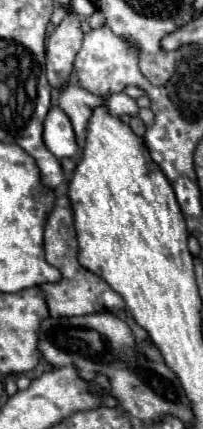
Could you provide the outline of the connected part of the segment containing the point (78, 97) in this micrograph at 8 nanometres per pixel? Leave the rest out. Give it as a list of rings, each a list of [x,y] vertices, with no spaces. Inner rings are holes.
[[[65,84],[59,90],[59,108],[69,116],[75,136],[77,136],[77,144],[79,148],[83,148],[85,144],[85,128],[87,128],[87,120],[91,118],[91,112],[95,106],[101,104],[101,98],[97,98],[95,94],[87,92],[81,86],[75,84]]]

